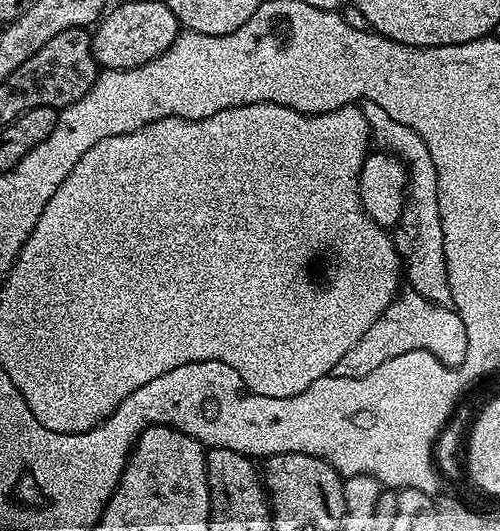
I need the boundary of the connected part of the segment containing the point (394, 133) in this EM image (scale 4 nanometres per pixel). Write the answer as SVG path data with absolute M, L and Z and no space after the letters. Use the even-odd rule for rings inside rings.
M360 96L355 102L355 106L359 109L359 114L366 125L365 150L362 150L361 162L359 162L359 175L357 177L357 190L362 189L362 180L364 180L364 170L368 166L368 162L372 158L388 158L392 160L400 172L402 172L402 186L400 186L400 199L405 203L405 206L398 210L396 218L390 222L382 222L378 220L372 210L366 206L363 200L358 201L359 210L362 210L362 216L366 221L373 222L374 227L386 235L389 239L390 246L393 250L398 250L398 246L402 246L402 238L406 238L406 230L410 230L410 226L406 226L406 222L410 222L410 218L414 218L414 178L422 178L422 166L418 166L418 162L414 162L414 158L418 158L418 146L410 146L410 150L402 150L402 130L410 130L410 123L402 122L399 118L394 118L389 110L382 106L381 102L374 101L374 98L366 98Z

